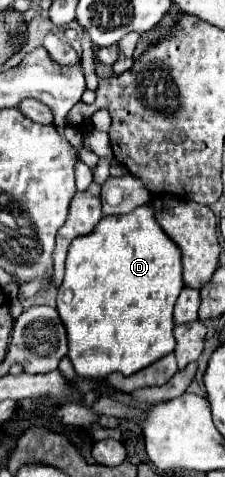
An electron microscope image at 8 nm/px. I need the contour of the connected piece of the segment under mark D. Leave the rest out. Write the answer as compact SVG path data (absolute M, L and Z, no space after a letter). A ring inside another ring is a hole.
M154 201L152 203L144 203L140 207L136 207L132 213L126 213L126 215L106 215L98 221L98 225L94 227L92 233L84 235L84 237L78 237L72 241L70 249L68 249L68 257L66 257L66 275L64 275L64 281L62 285L58 287L58 313L60 313L60 319L66 327L66 333L68 333L68 357L76 369L76 373L80 377L106 377L114 371L120 371L122 375L130 375L130 373L136 373L138 369L144 369L148 367L150 363L162 359L164 355L172 353L174 351L174 335L172 335L172 329L174 329L174 321L172 321L172 307L184 287L184 281L182 281L182 255L178 253L178 245L174 245L174 241L166 239L164 233L162 233L162 227L158 225L158 221L154 221L154 213L156 213L156 205Z

